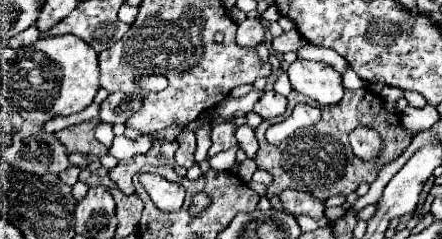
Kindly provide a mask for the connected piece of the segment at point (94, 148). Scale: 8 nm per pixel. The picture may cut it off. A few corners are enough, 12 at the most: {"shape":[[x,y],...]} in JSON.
{"shape":[[98,118],[56,132],[68,156],[104,156],[108,148],[94,138]]}

